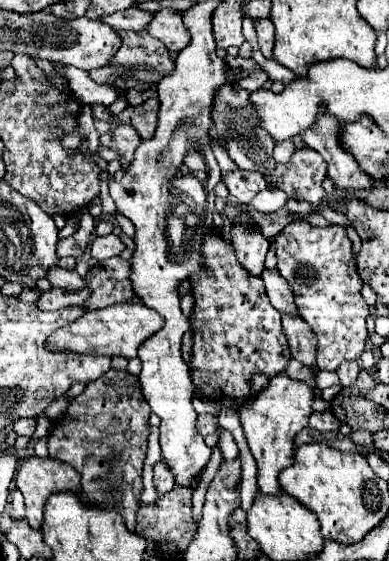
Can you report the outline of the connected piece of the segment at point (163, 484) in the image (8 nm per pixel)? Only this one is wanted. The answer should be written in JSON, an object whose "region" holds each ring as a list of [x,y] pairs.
{"region":[[[157,462],[157,464],[153,466],[153,472],[155,472],[153,482],[155,482],[157,494],[163,496],[163,494],[171,492],[173,486],[175,486],[175,478],[171,478],[171,472],[167,470],[167,466],[163,466],[163,462]]]}

